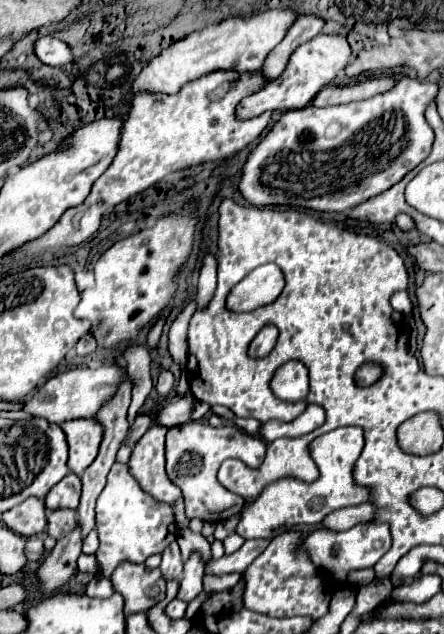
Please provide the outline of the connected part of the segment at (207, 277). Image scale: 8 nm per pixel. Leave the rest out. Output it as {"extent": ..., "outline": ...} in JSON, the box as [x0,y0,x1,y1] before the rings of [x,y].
{"extent":[196,254,216,308],"outline":[[[212,254],[204,258],[202,270],[200,270],[200,282],[198,282],[198,292],[196,292],[196,308],[204,308],[216,290],[216,260]]]}

